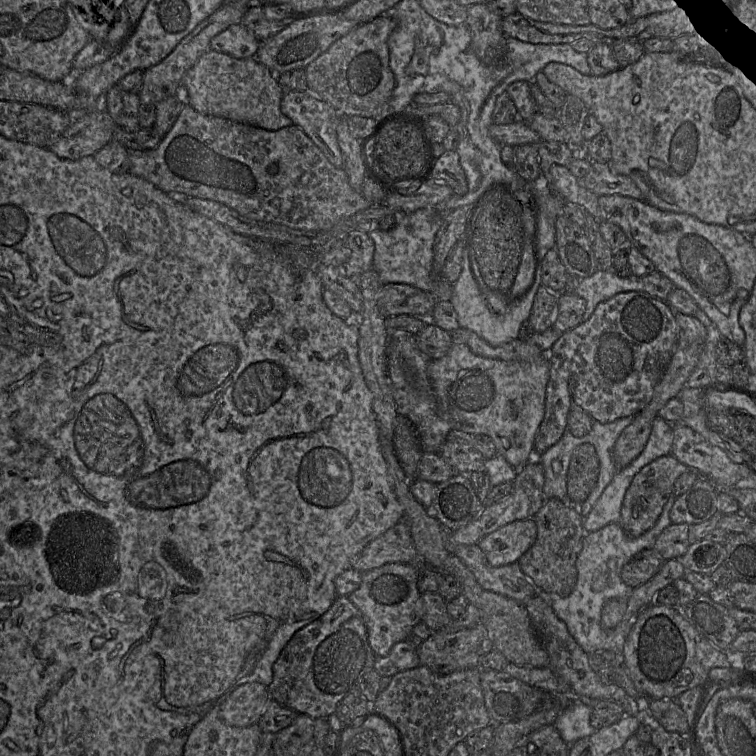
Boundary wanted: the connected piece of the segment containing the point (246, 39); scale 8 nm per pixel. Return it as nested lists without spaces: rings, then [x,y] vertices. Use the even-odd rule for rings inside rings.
[[[242,23],[233,24],[217,34],[210,49],[237,59],[256,57],[261,41]]]

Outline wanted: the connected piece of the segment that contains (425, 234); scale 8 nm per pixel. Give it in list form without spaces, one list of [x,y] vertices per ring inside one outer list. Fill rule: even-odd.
[[[443,206],[421,208],[406,213],[403,220],[390,230],[377,228],[369,233],[375,245],[373,268],[383,285],[408,284],[434,294],[438,301],[450,300],[453,285],[441,276],[433,275],[434,242],[445,215]]]

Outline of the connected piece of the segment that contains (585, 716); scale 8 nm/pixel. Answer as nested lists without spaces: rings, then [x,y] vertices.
[[[584,700],[568,702],[553,726],[569,746],[579,739],[589,738],[597,730],[590,724],[592,708]]]

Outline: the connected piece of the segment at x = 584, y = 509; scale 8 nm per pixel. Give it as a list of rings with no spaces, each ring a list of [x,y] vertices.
[[[592,444],[578,446],[573,452],[568,473],[567,492],[572,505],[583,519],[591,512],[595,503],[587,500],[597,483],[600,465],[596,450]]]

